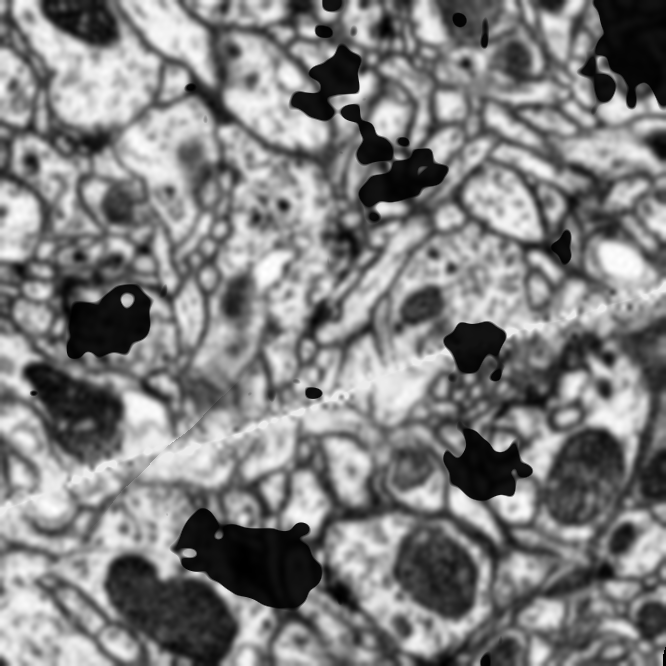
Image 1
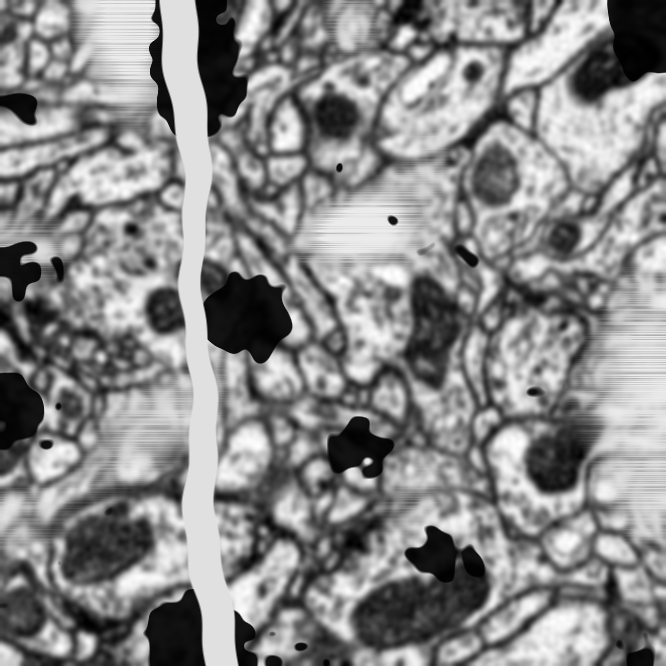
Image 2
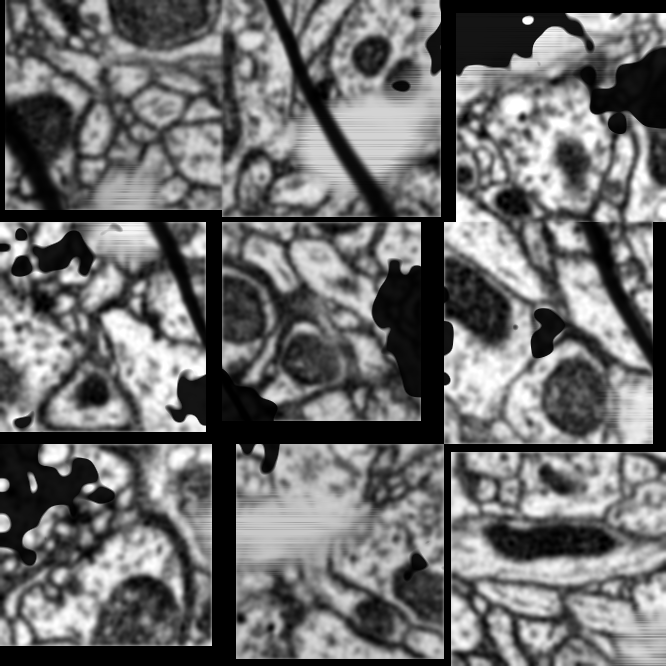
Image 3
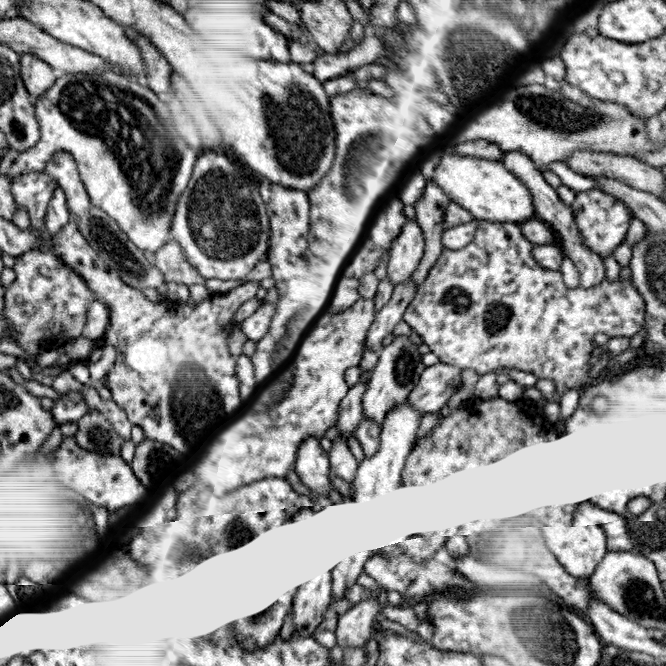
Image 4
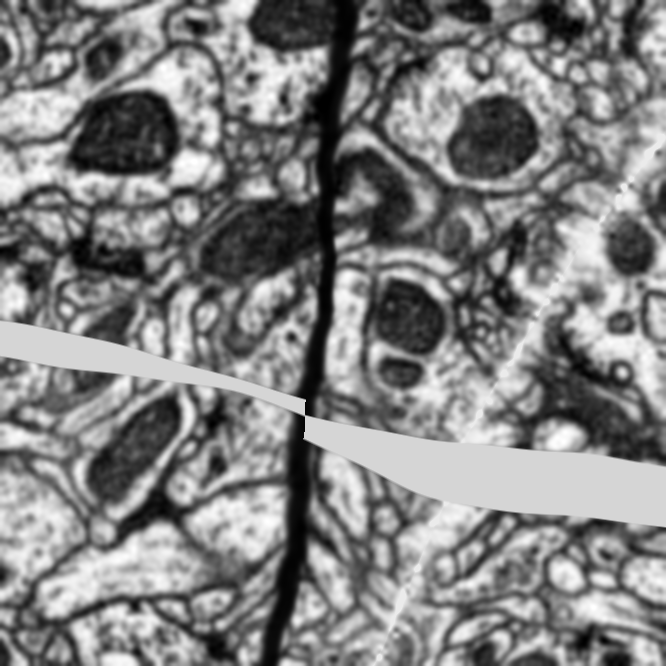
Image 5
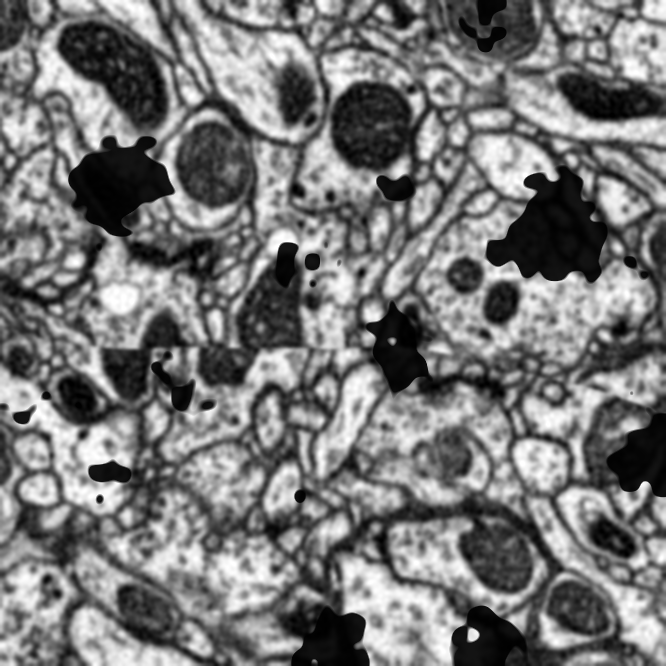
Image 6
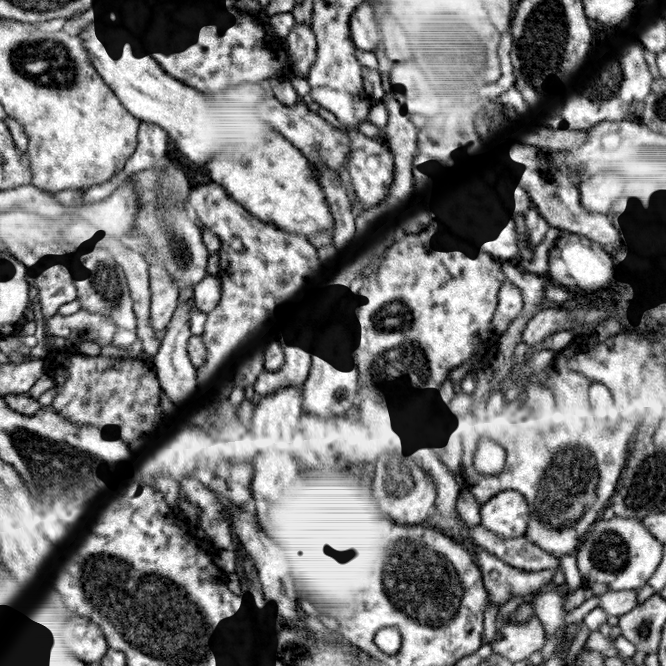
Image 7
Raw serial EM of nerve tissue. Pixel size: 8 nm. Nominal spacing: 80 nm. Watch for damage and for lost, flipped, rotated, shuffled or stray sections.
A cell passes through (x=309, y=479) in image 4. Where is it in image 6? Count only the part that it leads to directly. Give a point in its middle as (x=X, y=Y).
(x=270, y=427)

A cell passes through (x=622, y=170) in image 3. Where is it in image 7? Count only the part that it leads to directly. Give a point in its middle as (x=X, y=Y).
(x=178, y=376)

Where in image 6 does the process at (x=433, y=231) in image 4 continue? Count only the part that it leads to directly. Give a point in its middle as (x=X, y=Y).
(x=446, y=168)

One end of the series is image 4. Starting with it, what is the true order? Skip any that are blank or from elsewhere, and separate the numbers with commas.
4, 6, 3, 2, 1, 7, 5

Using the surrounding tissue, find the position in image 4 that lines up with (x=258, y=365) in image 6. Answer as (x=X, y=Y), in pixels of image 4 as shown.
(x=297, y=401)

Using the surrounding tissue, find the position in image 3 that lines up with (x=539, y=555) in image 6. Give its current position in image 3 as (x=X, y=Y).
(x=272, y=307)

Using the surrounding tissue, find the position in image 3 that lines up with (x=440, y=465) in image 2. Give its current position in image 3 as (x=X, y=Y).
(x=439, y=459)

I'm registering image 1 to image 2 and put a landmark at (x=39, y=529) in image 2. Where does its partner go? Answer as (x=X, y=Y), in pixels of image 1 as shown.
(x=506, y=572)

